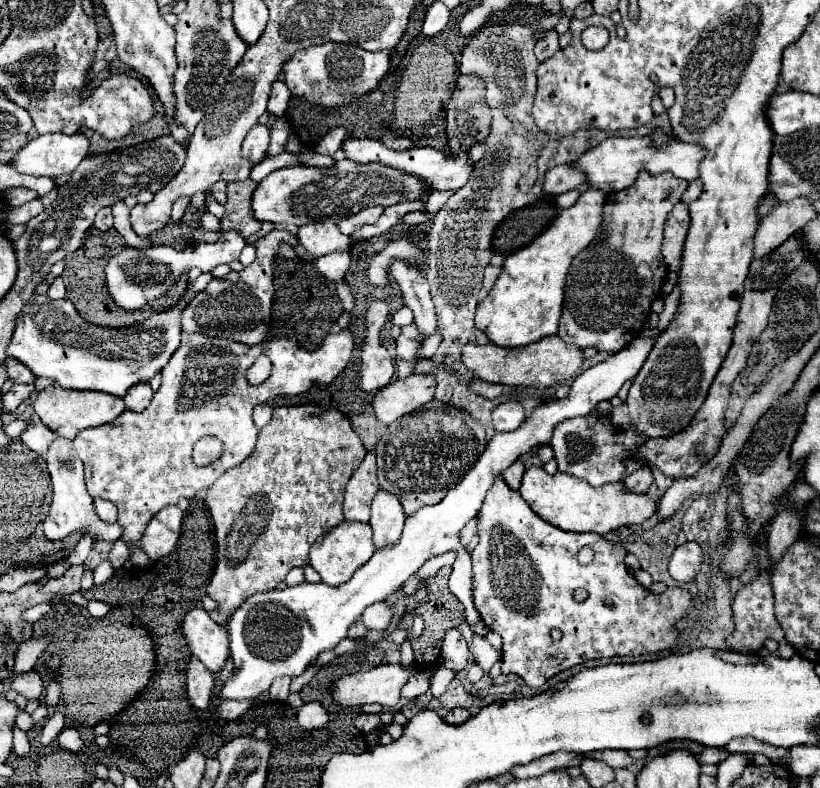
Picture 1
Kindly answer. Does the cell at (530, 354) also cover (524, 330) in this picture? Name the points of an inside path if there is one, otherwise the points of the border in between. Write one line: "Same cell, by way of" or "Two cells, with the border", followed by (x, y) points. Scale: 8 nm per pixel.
Two cells, with the border (491, 343), (502, 348), (524, 347), (525, 345), (536, 343), (545, 337), (557, 334)

